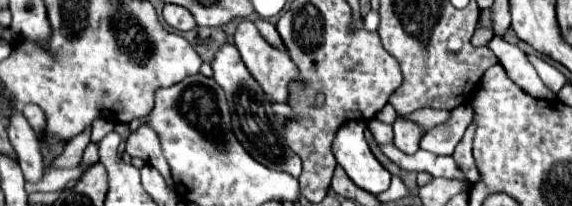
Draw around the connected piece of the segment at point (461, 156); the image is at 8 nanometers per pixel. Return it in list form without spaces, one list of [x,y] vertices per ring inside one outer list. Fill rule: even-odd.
[[[471,121],[471,125],[467,127],[463,139],[459,141],[459,145],[454,150],[453,158],[459,169],[463,169],[463,175],[467,177],[469,183],[475,183],[479,179],[479,173],[477,173],[477,167],[475,167],[475,161],[473,161],[473,155],[471,155],[471,145],[473,145],[473,135],[475,135],[475,121]]]

